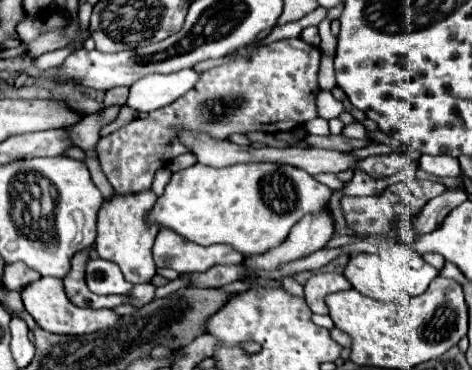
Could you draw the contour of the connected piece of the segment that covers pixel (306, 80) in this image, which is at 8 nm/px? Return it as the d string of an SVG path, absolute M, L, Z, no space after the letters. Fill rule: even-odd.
M303 38L277 40L253 48L251 54L237 56L221 66L199 74L197 84L173 104L149 112L147 118L131 120L113 134L97 142L97 158L103 174L117 194L145 192L153 184L159 164L167 164L179 154L191 152L181 144L179 130L207 134L213 140L229 140L231 134L249 132L289 132L305 120L317 116L315 94L321 50Z

